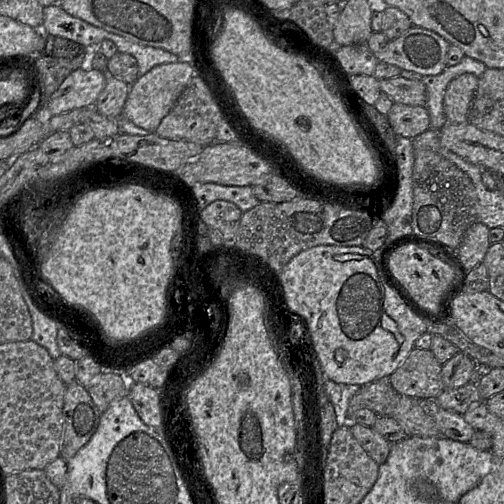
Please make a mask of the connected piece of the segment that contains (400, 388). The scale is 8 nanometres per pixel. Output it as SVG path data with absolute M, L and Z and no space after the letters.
M414 347L387 381L399 394L435 400L446 389L441 371L442 364L430 349Z

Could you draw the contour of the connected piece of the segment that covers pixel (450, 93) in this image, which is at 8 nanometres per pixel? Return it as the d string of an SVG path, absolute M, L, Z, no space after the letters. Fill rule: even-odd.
M471 73L461 74L449 83L444 95L448 123L469 123L468 114L477 85L478 77Z

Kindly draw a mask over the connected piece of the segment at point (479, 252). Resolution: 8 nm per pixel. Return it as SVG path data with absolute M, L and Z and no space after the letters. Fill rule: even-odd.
M475 222L468 227L461 244L456 248L463 266L468 271L483 262L490 246L489 230L484 224Z

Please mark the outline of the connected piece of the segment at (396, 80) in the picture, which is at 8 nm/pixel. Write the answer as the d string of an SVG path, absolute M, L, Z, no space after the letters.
M402 76L379 80L381 91L391 98L393 103L407 106L426 105L426 86L422 80L409 80Z

